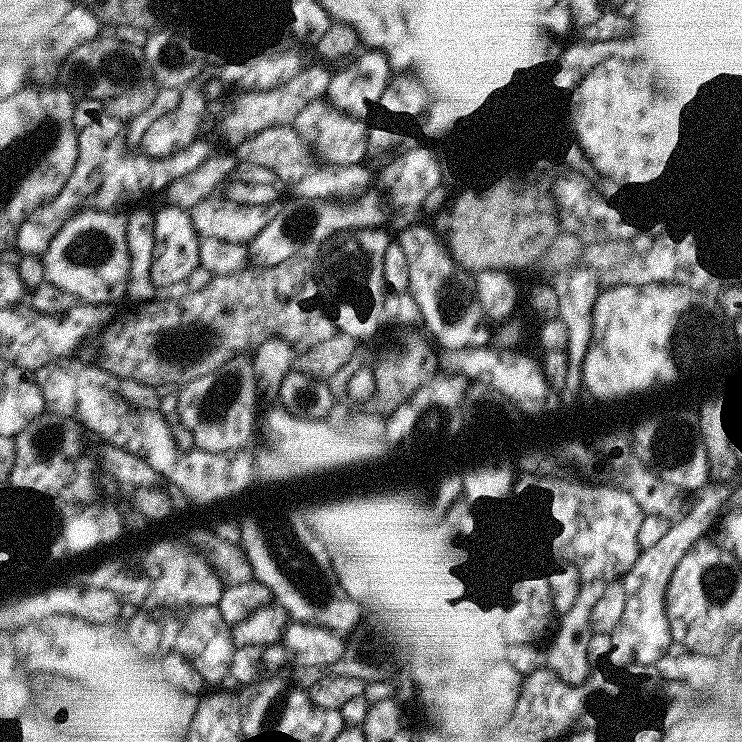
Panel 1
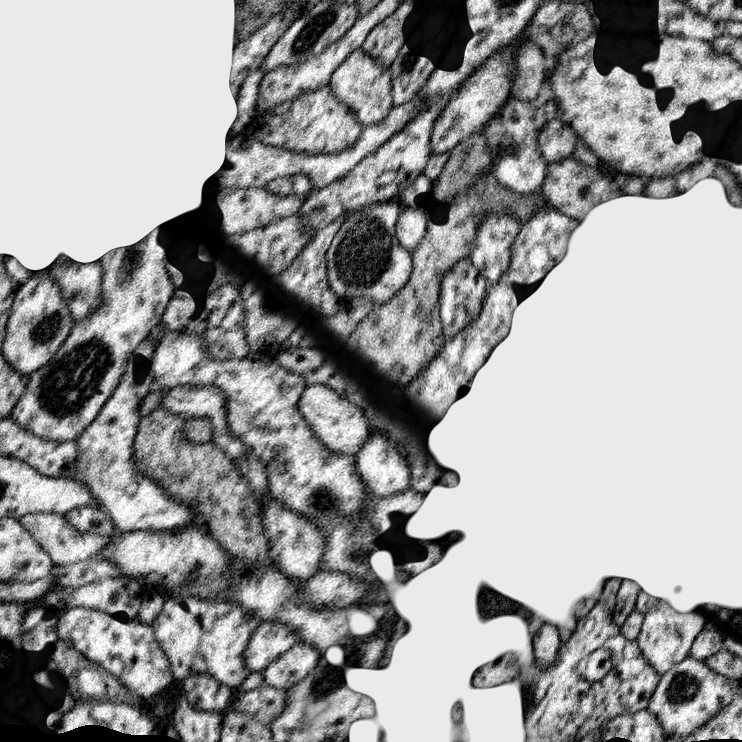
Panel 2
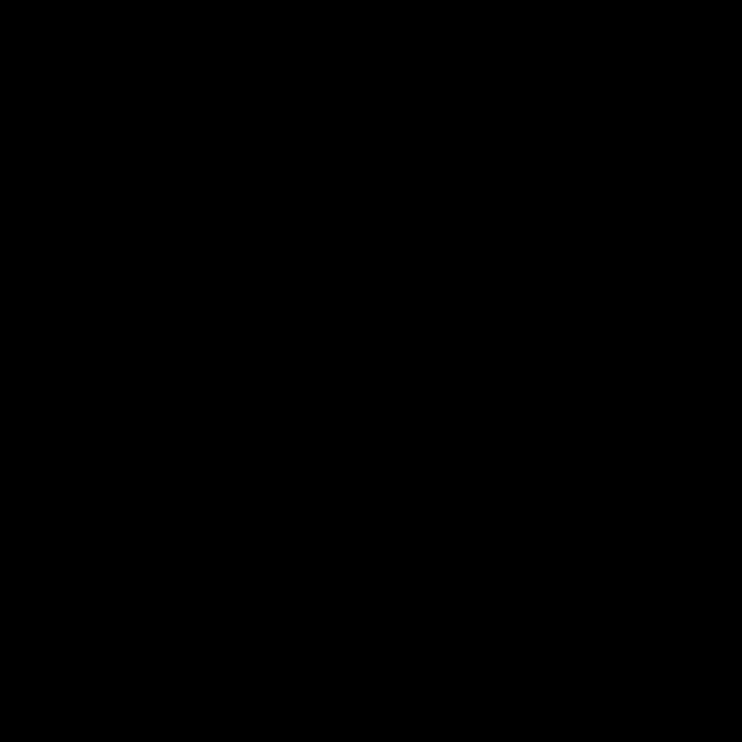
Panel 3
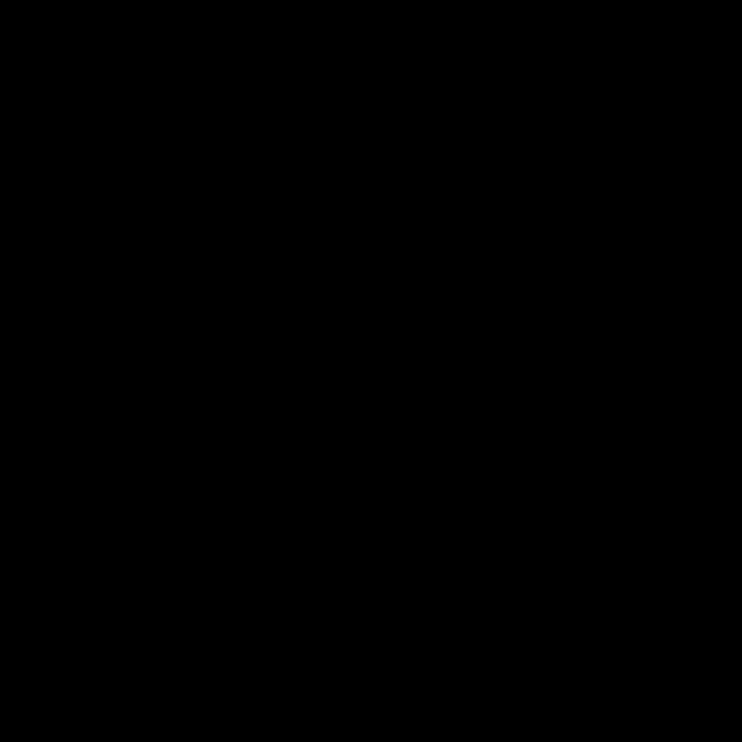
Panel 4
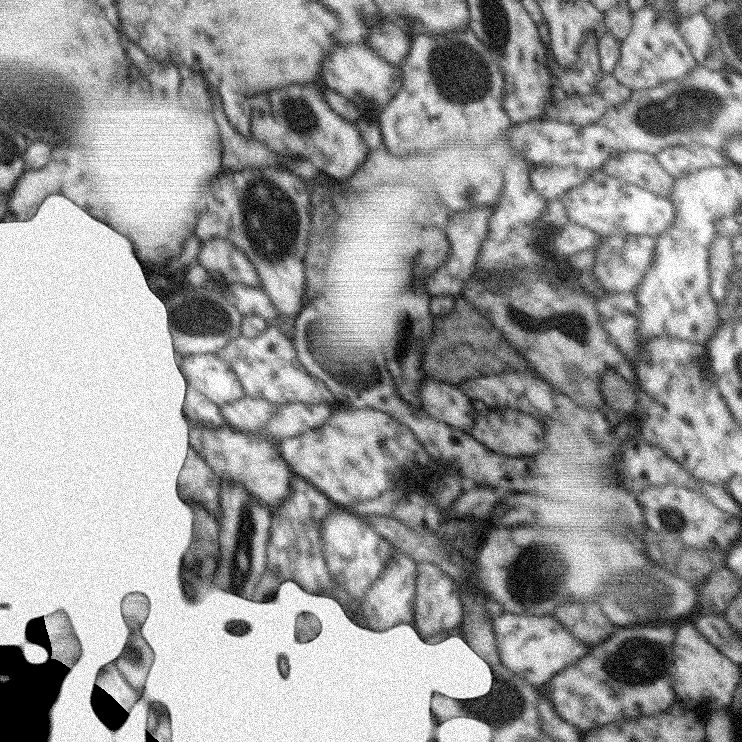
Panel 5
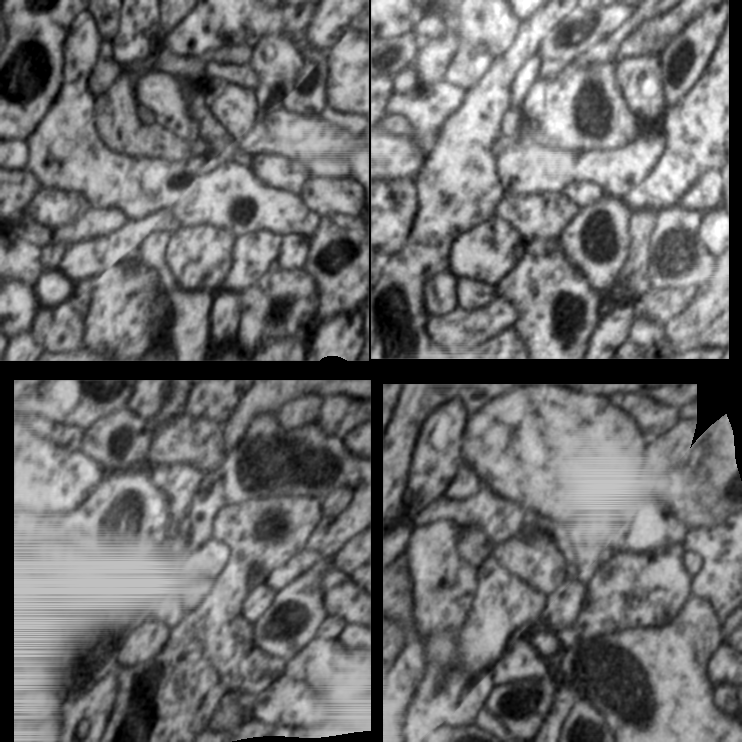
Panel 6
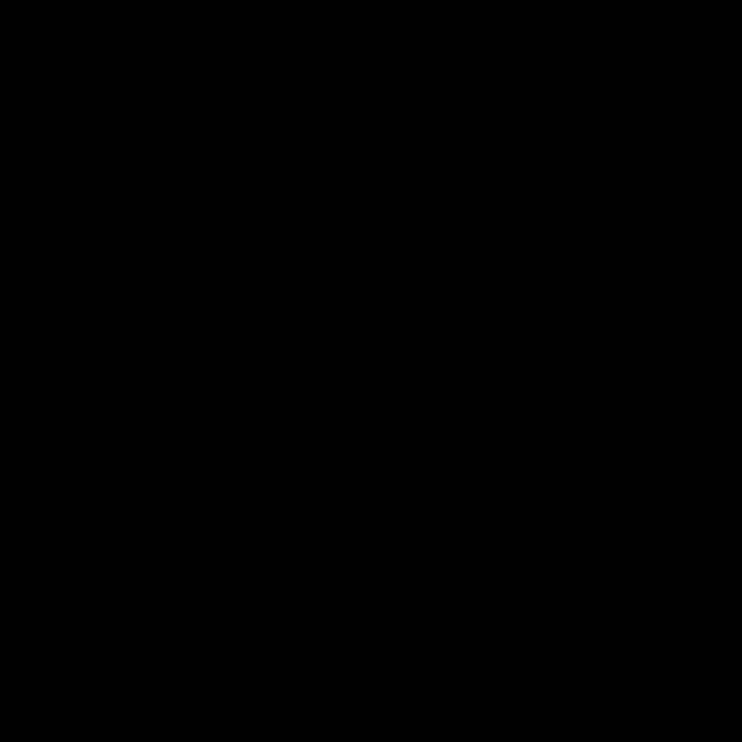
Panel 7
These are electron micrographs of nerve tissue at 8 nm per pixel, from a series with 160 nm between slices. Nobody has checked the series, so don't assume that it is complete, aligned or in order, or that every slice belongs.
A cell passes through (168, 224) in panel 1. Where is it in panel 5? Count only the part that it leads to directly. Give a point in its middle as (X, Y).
(616, 208)

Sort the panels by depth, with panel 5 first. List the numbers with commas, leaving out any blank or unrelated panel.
5, 6, 2, 1

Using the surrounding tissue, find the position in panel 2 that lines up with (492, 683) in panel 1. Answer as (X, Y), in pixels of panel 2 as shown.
(547, 661)

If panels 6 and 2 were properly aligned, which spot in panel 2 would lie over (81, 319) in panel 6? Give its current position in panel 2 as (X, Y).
(63, 661)

